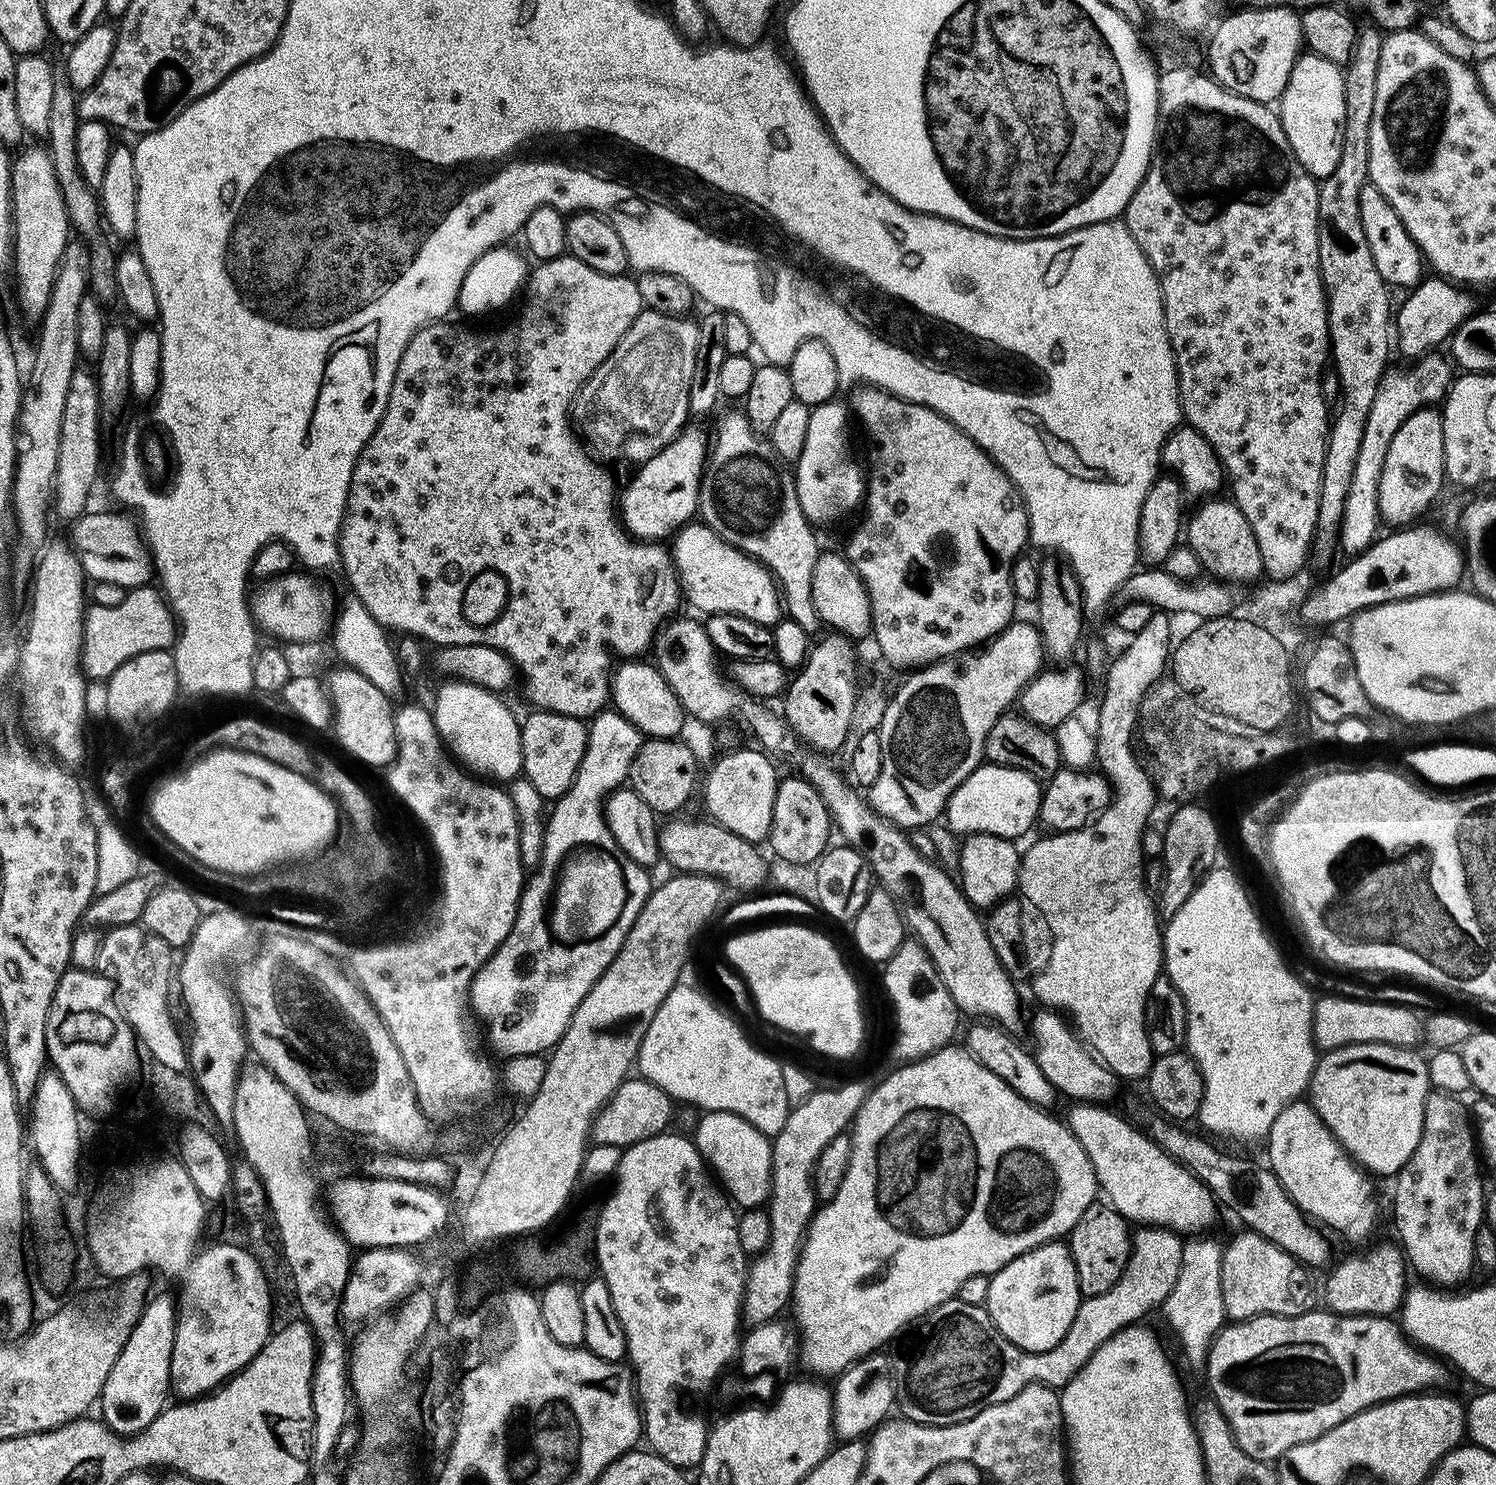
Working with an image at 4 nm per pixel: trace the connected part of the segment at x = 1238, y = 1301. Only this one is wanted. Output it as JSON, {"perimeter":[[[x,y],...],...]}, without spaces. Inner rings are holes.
{"perimeter":[[[1241,1230],[1229,1244],[1223,1245],[1222,1262],[1222,1306],[1229,1321],[1249,1320],[1255,1316],[1300,1316],[1313,1307],[1312,1284],[1308,1281],[1309,1269],[1297,1261],[1286,1250],[1268,1241],[1262,1234]]]}

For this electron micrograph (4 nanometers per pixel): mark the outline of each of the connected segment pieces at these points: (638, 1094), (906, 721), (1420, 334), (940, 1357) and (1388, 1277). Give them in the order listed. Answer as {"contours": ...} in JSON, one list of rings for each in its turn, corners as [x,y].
{"contours":[[[[629,1078],[620,1083],[618,1090],[604,1105],[604,1111],[592,1123],[591,1139],[610,1146],[618,1146],[621,1150],[632,1144],[642,1142],[646,1138],[667,1133],[668,1123],[672,1120],[674,1101],[658,1086],[643,1078]]],[[[1013,622],[979,650],[965,655],[960,662],[957,668],[952,662],[937,662],[913,671],[909,675],[912,677],[896,693],[891,693],[882,715],[878,729],[882,742],[882,770],[878,770],[878,778],[867,789],[866,799],[883,820],[898,828],[923,829],[930,825],[931,820],[939,816],[941,819],[954,790],[958,790],[973,770],[980,767],[985,759],[984,743],[990,728],[1017,703],[1021,690],[1045,667],[1046,655],[1040,629],[1032,622]]],[[[1435,274],[1421,279],[1415,288],[1407,293],[1404,305],[1394,312],[1394,344],[1400,347],[1404,356],[1421,358],[1439,349],[1439,344],[1449,339],[1462,322],[1466,322],[1477,311],[1476,300],[1471,291],[1457,286],[1451,280]]],[[[1137,1227],[1132,1233],[1132,1253],[1122,1278],[1104,1294],[1083,1297],[1067,1335],[1054,1349],[1044,1353],[1032,1355],[1008,1341],[991,1320],[987,1307],[962,1302],[957,1298],[939,1304],[899,1341],[900,1349],[897,1350],[896,1357],[891,1357],[892,1375],[896,1377],[896,1404],[898,1412],[900,1408],[899,1415],[903,1419],[913,1420],[919,1424],[946,1426],[966,1422],[974,1418],[974,1414],[986,1410],[986,1406],[998,1406],[998,1402],[1014,1398],[1014,1394],[1018,1394],[1018,1390],[1022,1390],[1028,1384],[1039,1382],[1048,1385],[1049,1388],[1062,1390],[1080,1372],[1102,1342],[1108,1341],[1122,1329],[1139,1323],[1139,1319],[1150,1310],[1159,1309],[1163,1305],[1171,1290],[1174,1290],[1178,1271],[1182,1266],[1186,1244],[1179,1238],[1181,1237],[1170,1228]]],[[[1395,1243],[1392,1244],[1376,1244],[1357,1256],[1346,1257],[1329,1274],[1324,1284],[1324,1300],[1328,1303],[1325,1305],[1341,1316],[1391,1317],[1399,1313],[1400,1305],[1404,1303],[1404,1293],[1410,1284],[1409,1269],[1403,1251]]]]}

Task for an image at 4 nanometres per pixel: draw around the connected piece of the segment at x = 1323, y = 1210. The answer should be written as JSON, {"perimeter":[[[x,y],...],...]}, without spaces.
{"perimeter":[[[1299,1099],[1286,1106],[1286,1110],[1274,1118],[1274,1126],[1270,1126],[1266,1137],[1267,1144],[1267,1163],[1272,1173],[1306,1217],[1325,1229],[1345,1232],[1352,1240],[1362,1239],[1371,1230],[1372,1215],[1376,1212],[1372,1201],[1373,1181],[1336,1141],[1311,1103]]]}

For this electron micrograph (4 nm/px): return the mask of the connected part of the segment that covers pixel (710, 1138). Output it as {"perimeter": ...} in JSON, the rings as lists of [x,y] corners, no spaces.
{"perimeter":[[[704,1112],[701,1117],[694,1143],[705,1164],[741,1209],[759,1209],[772,1194],[772,1140],[738,1114]]]}

